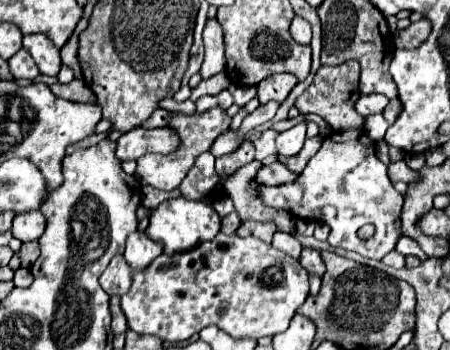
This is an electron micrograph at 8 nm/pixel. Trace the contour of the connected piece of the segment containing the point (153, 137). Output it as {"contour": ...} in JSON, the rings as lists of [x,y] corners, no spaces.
{"contour":[[[134,128],[120,136],[116,156],[120,160],[138,160],[140,156],[150,152],[168,154],[176,146],[178,146],[178,136],[170,128],[156,128],[156,130]]]}

